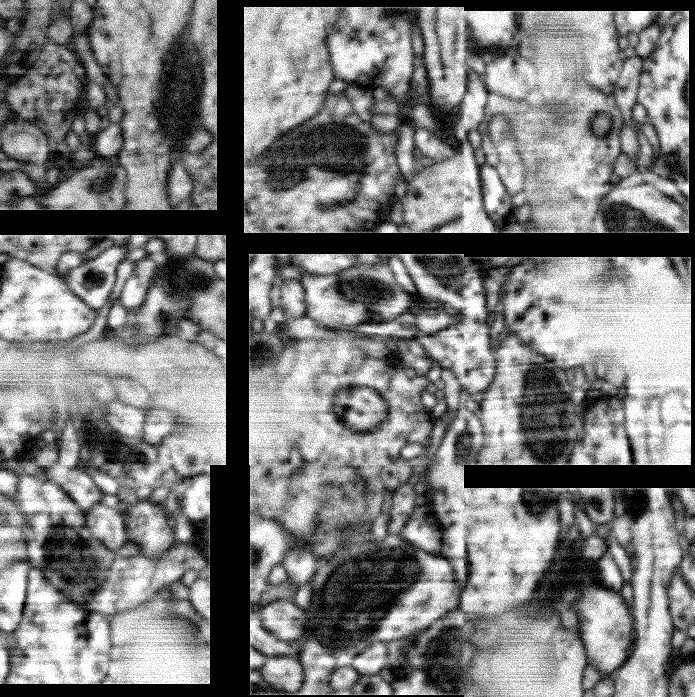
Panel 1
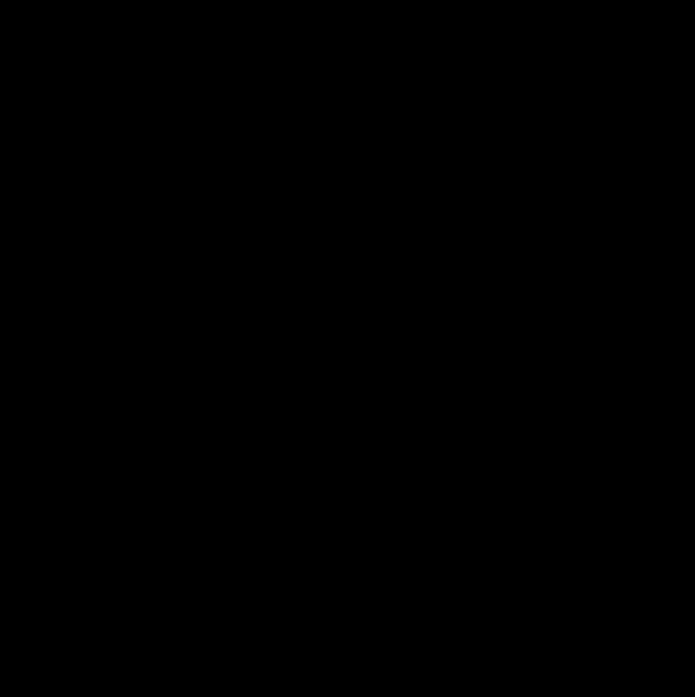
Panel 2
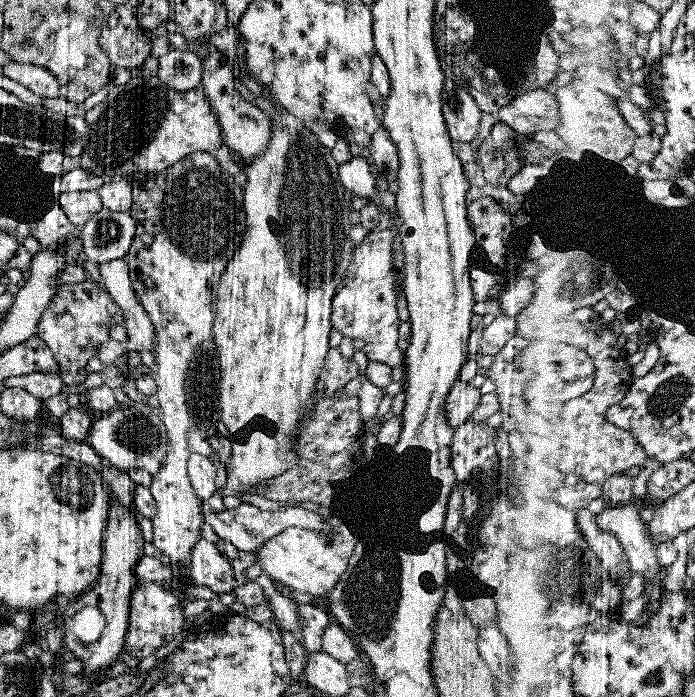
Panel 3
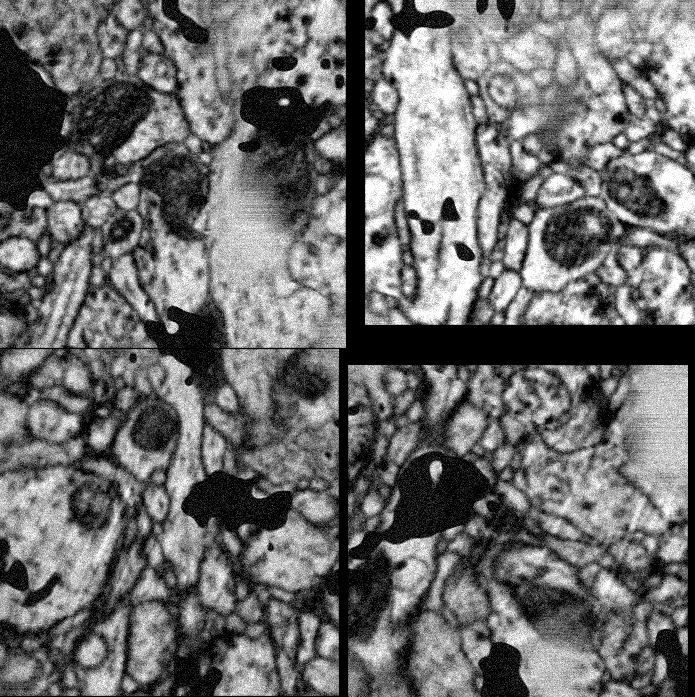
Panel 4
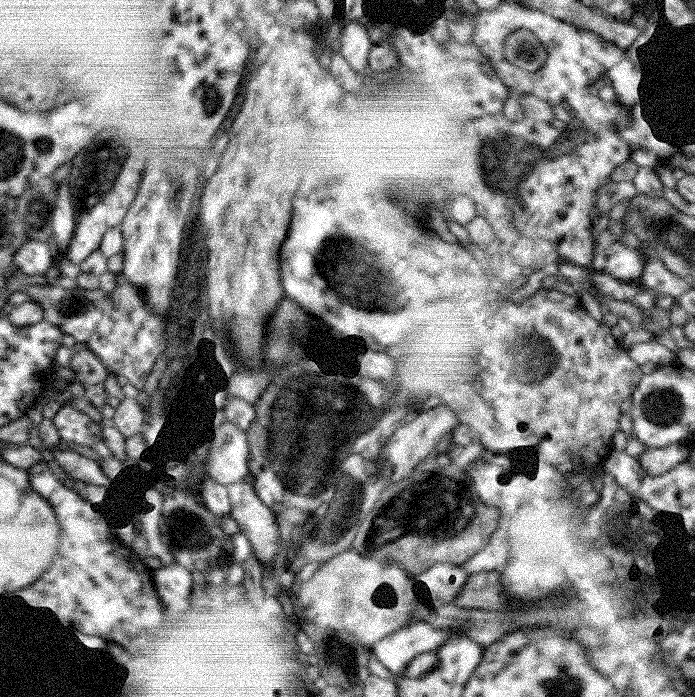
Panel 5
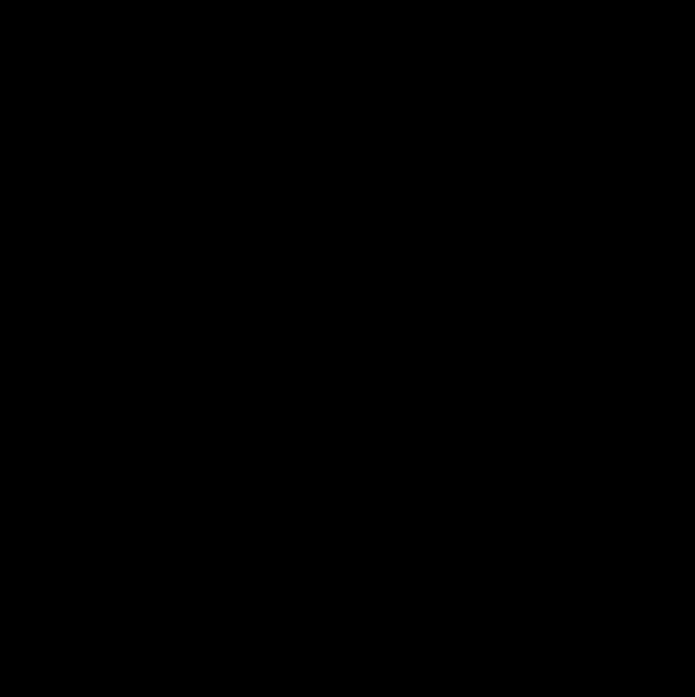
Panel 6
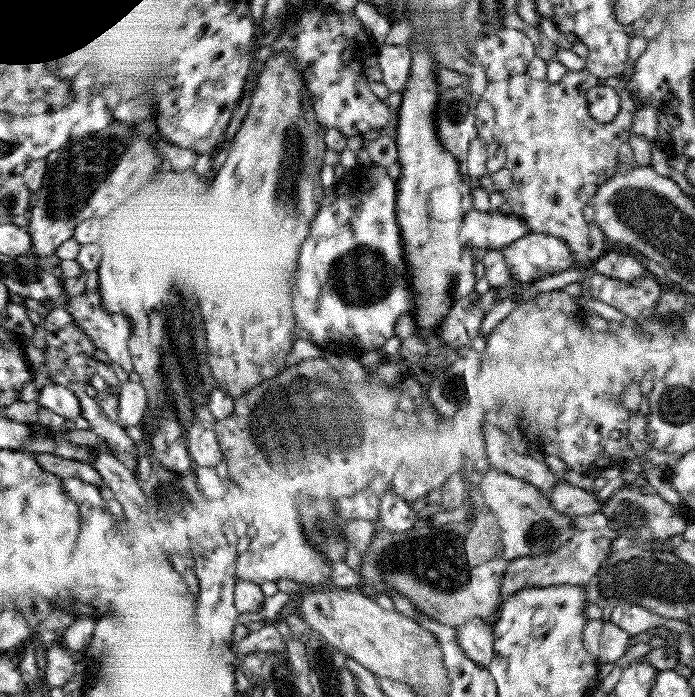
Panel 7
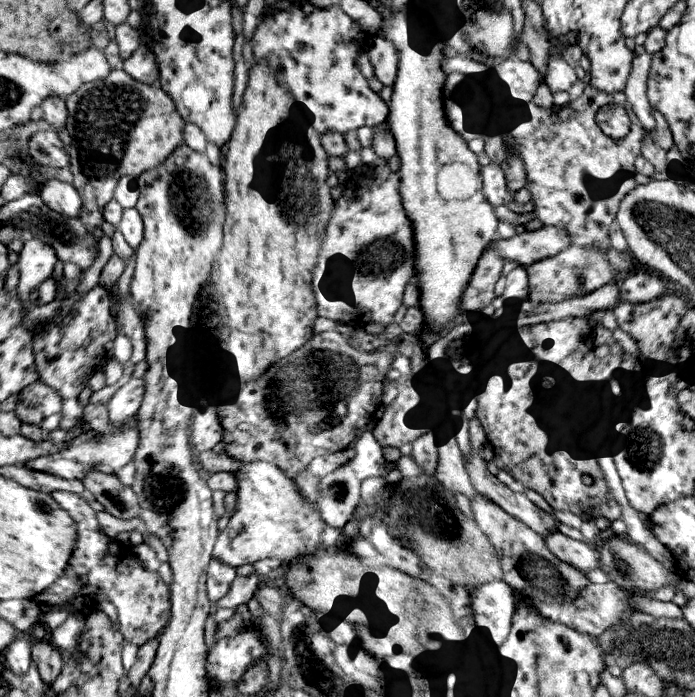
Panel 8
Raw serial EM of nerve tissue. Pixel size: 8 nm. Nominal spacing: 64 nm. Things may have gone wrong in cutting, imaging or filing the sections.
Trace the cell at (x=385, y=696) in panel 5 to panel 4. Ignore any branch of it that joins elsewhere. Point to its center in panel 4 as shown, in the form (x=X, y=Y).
(x=321, y=675)

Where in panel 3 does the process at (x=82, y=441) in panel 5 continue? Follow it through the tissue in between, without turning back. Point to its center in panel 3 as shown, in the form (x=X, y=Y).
(x=35, y=356)

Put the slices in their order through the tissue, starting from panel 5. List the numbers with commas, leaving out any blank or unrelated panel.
5, 7, 8, 1, 4, 3

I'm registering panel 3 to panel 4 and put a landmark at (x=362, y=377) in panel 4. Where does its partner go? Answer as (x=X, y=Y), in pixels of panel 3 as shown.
(x=355, y=383)

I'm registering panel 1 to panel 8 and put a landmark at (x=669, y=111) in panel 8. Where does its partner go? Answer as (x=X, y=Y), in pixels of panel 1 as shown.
(x=657, y=114)

